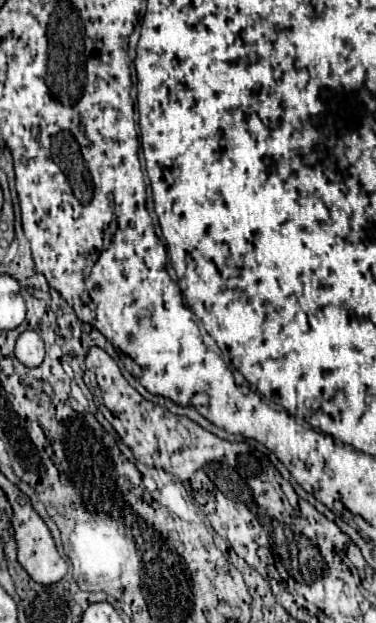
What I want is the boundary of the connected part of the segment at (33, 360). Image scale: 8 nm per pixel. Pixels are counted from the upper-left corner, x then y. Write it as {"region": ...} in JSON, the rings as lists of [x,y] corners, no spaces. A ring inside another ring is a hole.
{"region":[[[24,331],[16,341],[16,359],[26,367],[38,367],[44,361],[44,341],[34,331]]]}

